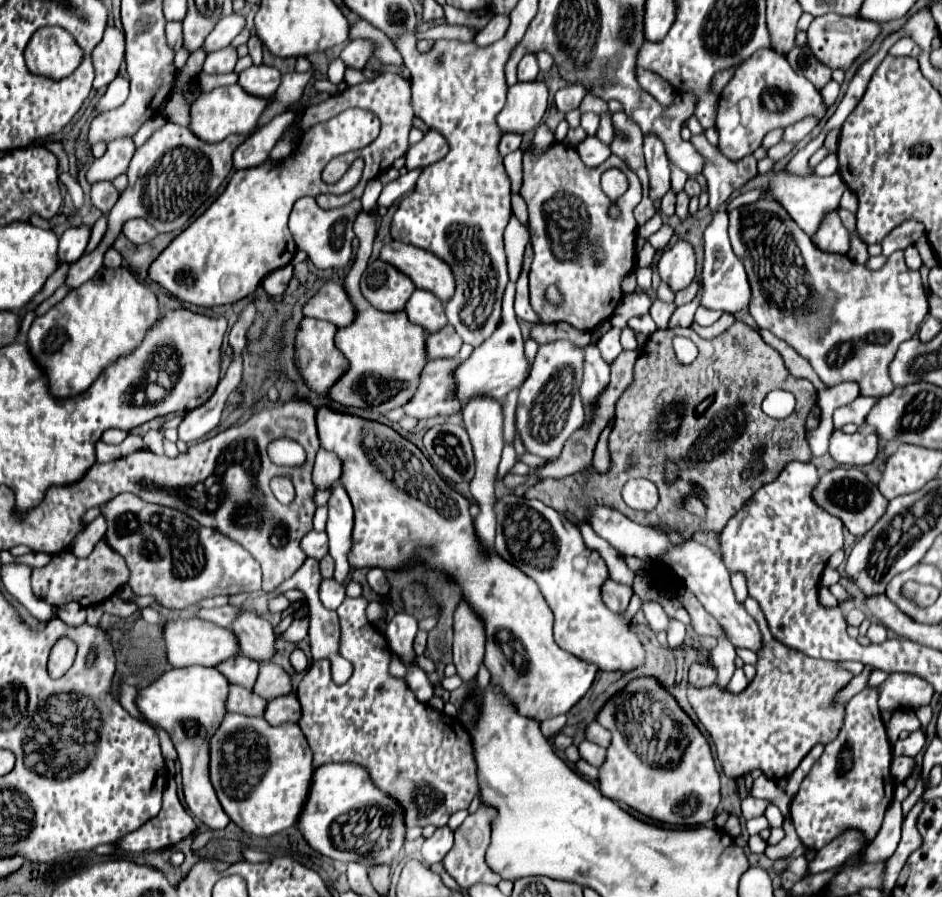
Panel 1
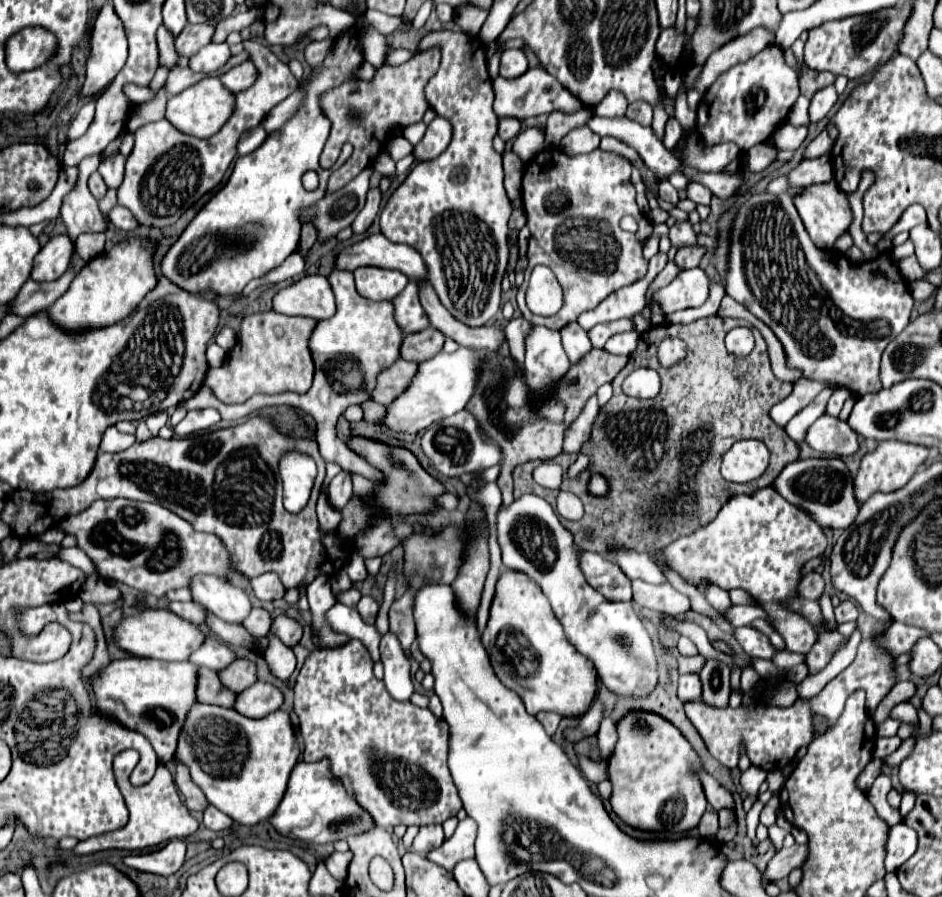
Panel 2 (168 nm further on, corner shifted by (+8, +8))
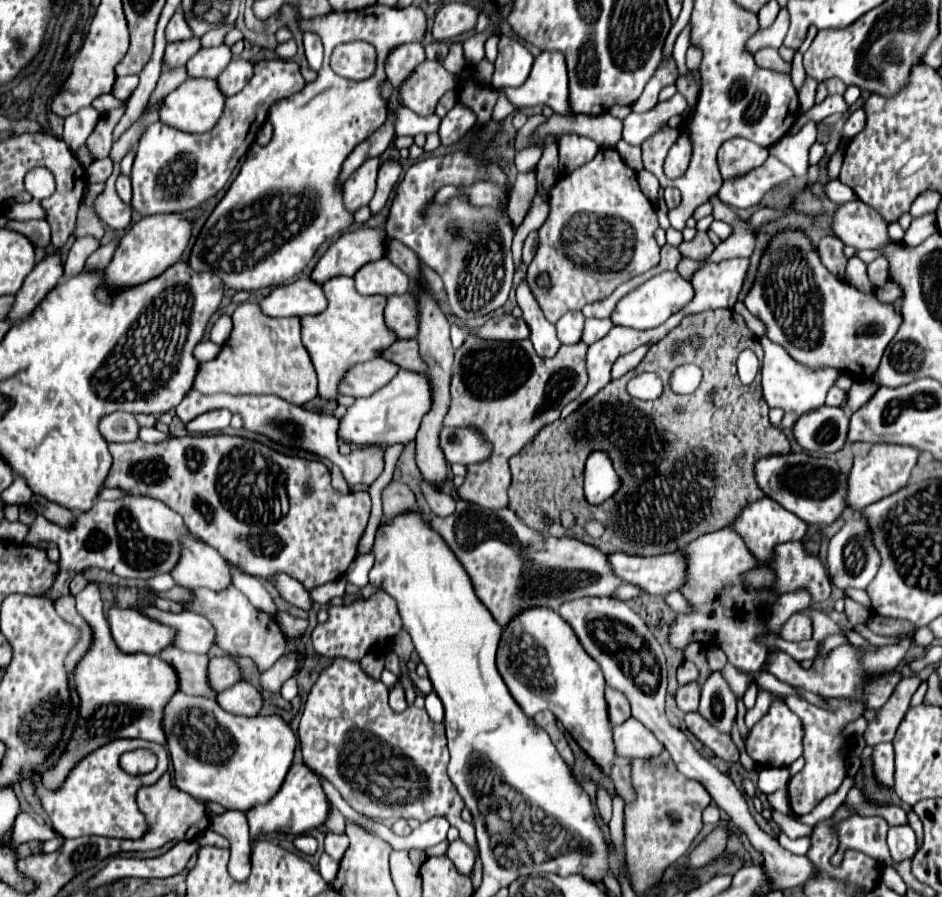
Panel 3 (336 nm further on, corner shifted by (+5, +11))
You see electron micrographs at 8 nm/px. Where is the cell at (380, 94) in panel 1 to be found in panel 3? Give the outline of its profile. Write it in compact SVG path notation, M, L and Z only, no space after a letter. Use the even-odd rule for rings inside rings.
M426 60L420 64L412 76L402 86L404 104L420 116L430 116L436 110L438 100L444 92L456 88L458 80L454 74L446 72L440 62Z

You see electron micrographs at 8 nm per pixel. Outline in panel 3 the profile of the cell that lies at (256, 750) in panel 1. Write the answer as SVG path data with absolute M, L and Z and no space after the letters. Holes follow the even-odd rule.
M180 690L164 708L162 728L166 734L166 748L170 750L172 766L176 766L176 786L200 802L218 802L228 810L240 812L268 802L280 790L296 748L296 736L280 716L236 716L222 710L214 698L188 696Z

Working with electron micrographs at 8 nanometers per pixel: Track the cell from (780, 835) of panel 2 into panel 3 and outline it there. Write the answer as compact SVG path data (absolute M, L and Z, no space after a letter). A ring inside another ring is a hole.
M846 778L846 780L842 782L842 786L840 786L834 794L826 796L812 812L803 816L798 816L796 820L809 826L816 826L818 822L824 822L824 820L832 818L834 812L838 810L838 806L844 802L844 798L846 798L846 794L848 794L848 790L850 790L852 786L854 786L854 780L852 780L852 778Z

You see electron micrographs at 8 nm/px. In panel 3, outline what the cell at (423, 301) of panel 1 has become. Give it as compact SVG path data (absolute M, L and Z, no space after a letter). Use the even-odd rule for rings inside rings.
M410 292L388 298L384 320L398 340L414 338L414 302L410 302Z

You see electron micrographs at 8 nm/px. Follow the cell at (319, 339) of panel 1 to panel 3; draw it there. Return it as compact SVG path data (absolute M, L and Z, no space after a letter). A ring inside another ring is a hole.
M244 302L232 314L232 334L218 358L200 364L194 388L202 394L276 394L292 404L306 404L318 396L318 380L312 360L300 340L298 318L264 316L258 304Z

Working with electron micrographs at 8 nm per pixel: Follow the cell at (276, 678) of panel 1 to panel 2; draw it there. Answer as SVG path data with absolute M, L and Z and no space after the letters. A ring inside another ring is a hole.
M237 659L227 669L219 671L219 677L231 691L241 693L257 681L257 665L251 659Z

